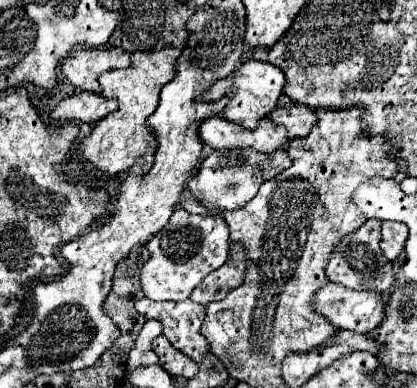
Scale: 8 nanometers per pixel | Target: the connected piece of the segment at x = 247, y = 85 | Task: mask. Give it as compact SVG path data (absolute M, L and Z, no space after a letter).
M250 59L244 65L240 65L232 75L228 75L228 77L216 81L212 87L208 87L208 91L202 93L202 99L206 103L218 101L218 97L222 99L224 95L228 95L228 91L234 91L234 95L230 97L226 107L220 111L220 117L230 123L236 123L244 129L254 129L258 119L266 117L272 109L276 109L276 101L282 93L282 87L284 87L284 73L278 67L274 67L272 63Z

